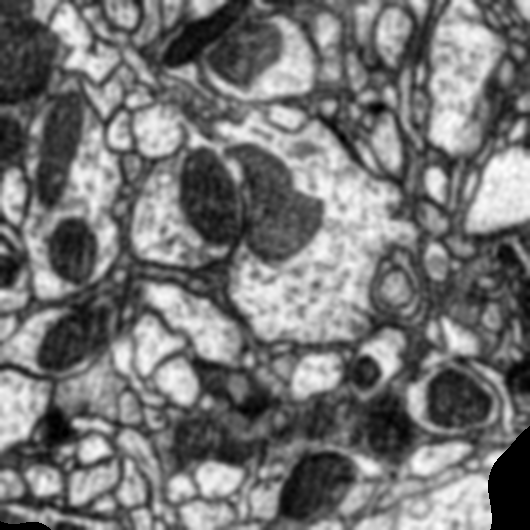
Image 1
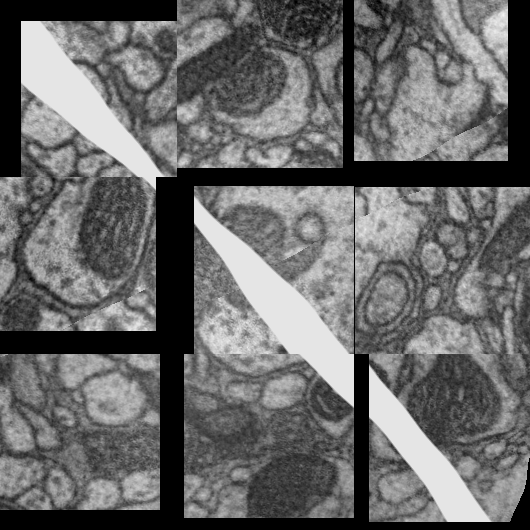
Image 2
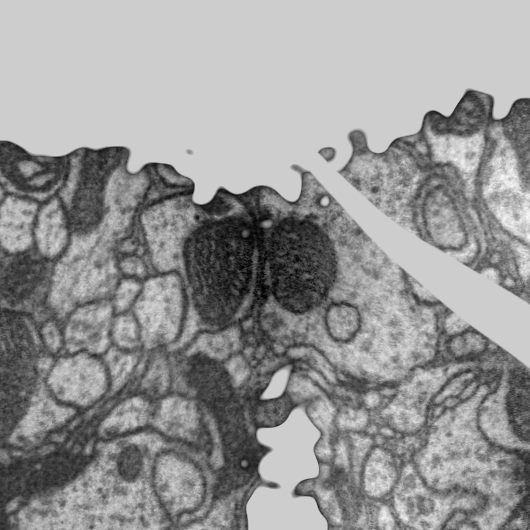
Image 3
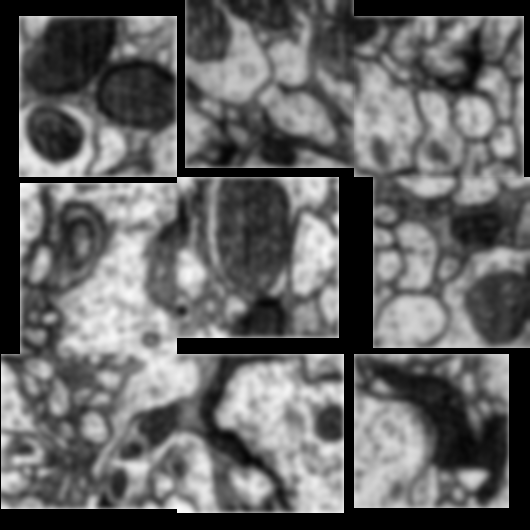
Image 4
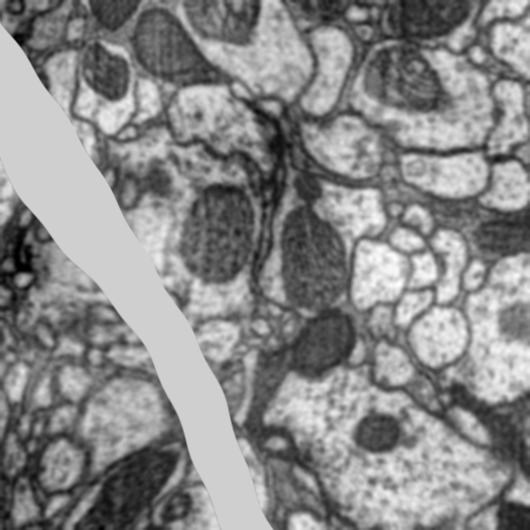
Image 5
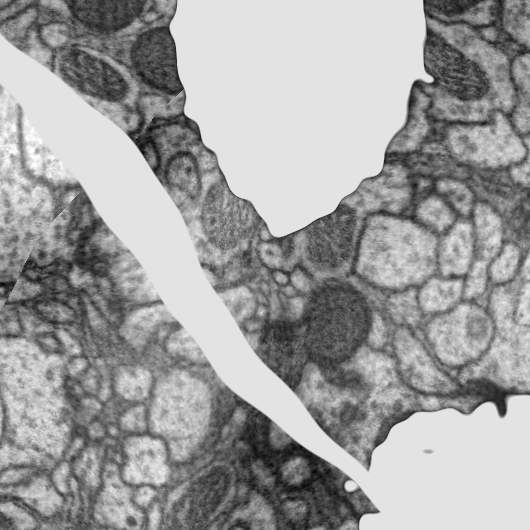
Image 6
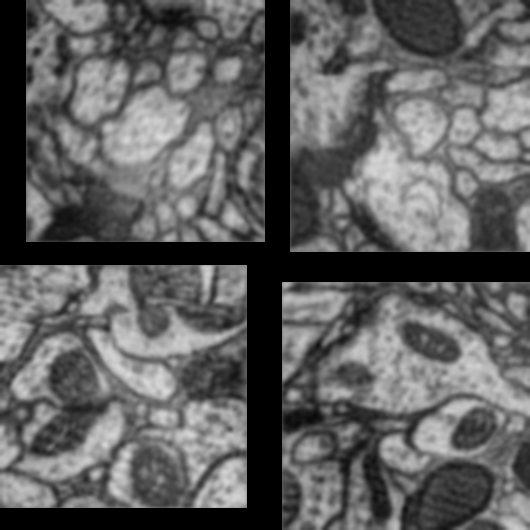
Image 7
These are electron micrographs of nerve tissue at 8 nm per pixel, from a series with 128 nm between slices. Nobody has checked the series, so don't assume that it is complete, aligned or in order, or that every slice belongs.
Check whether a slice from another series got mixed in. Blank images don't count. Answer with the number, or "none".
none

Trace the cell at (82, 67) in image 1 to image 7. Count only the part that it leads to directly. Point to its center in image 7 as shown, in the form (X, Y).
(424, 125)

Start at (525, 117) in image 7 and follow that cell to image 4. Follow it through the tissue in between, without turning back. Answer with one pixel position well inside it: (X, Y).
(314, 252)

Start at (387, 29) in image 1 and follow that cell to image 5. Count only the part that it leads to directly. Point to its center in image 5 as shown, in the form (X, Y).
(61, 467)

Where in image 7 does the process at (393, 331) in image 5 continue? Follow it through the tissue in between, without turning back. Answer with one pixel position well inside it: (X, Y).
(460, 93)

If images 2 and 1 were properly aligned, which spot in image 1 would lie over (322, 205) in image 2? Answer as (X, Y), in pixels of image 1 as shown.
(318, 165)

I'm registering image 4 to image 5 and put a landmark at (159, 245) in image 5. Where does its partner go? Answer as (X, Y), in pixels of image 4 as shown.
(121, 292)

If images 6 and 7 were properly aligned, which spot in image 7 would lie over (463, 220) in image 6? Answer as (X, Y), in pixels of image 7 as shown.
(511, 148)

